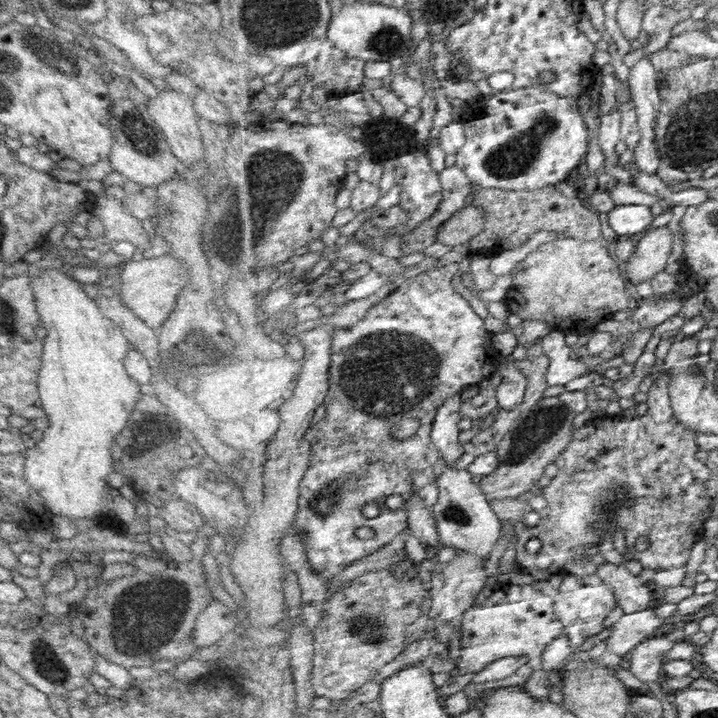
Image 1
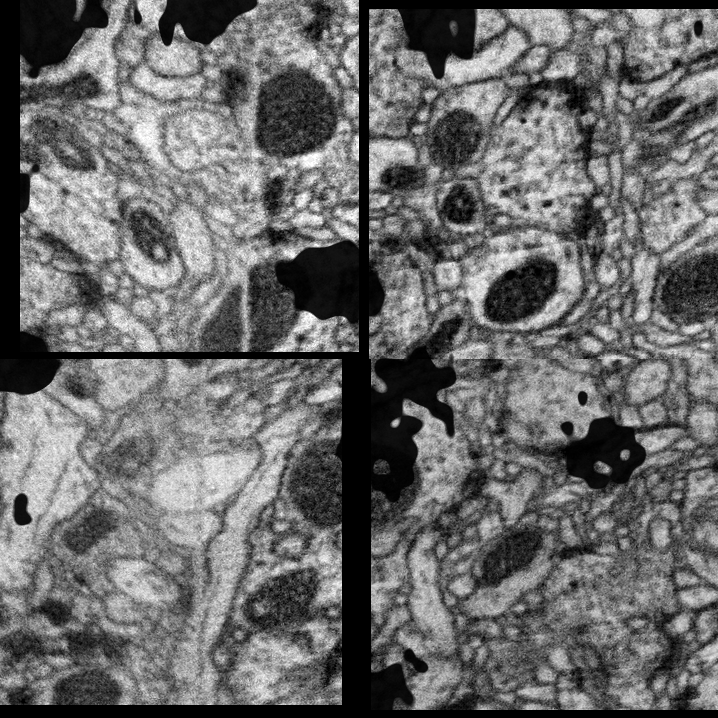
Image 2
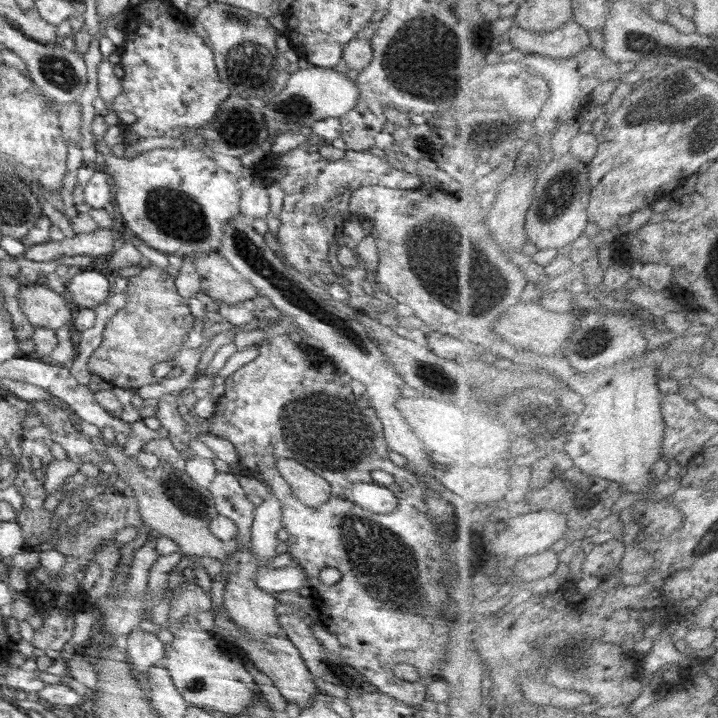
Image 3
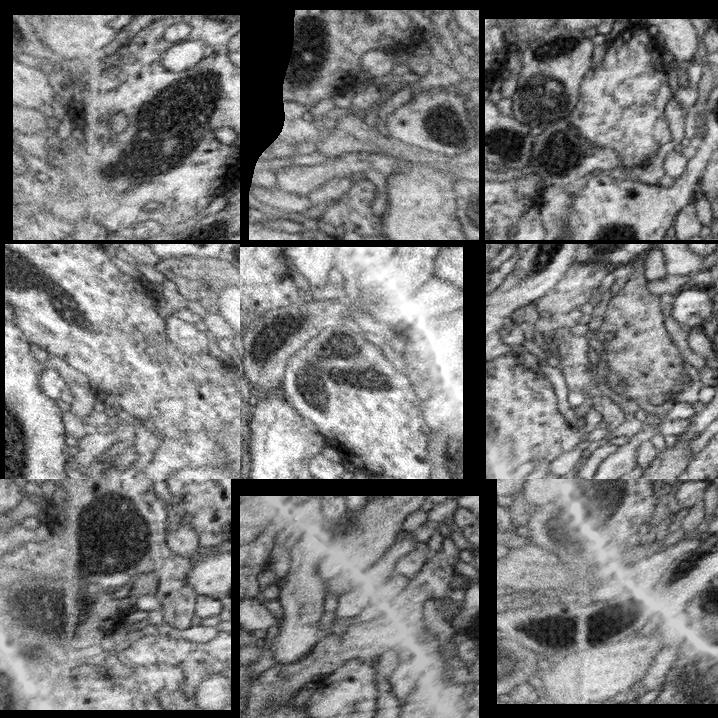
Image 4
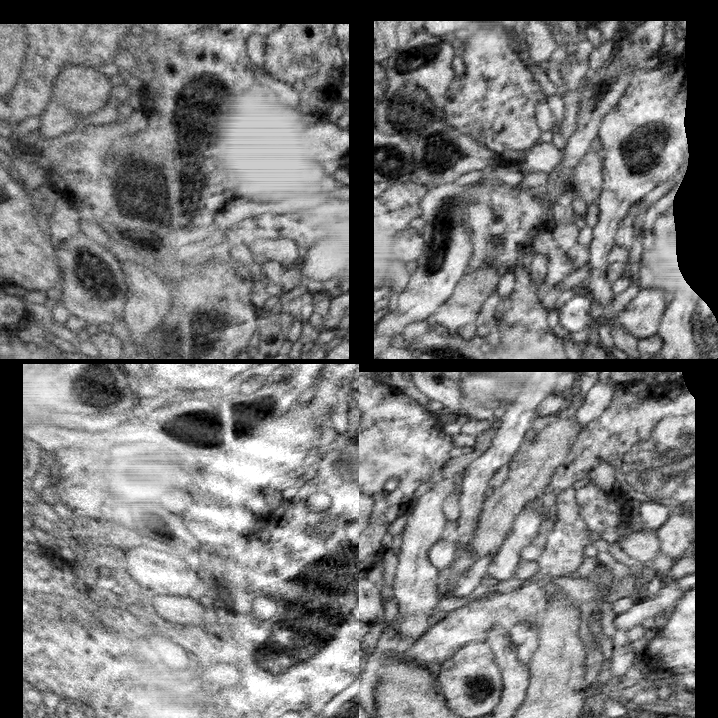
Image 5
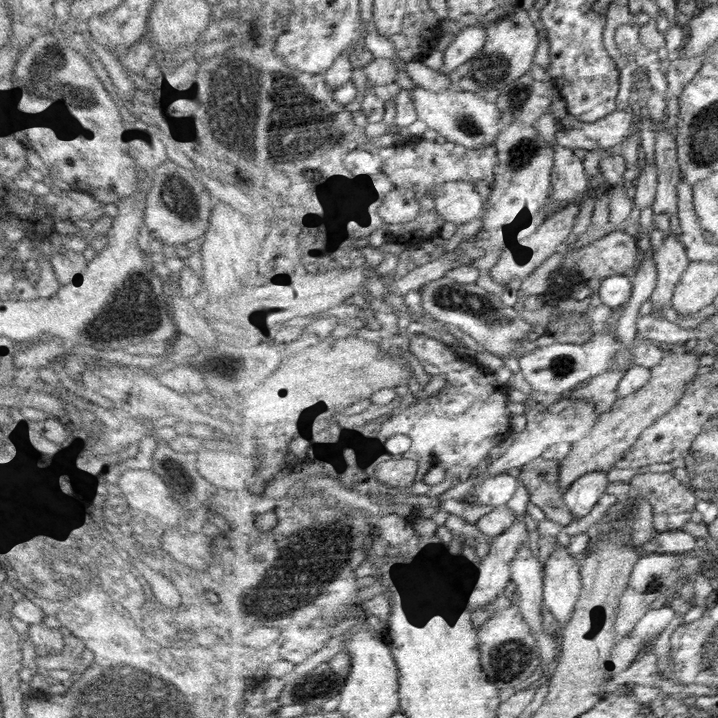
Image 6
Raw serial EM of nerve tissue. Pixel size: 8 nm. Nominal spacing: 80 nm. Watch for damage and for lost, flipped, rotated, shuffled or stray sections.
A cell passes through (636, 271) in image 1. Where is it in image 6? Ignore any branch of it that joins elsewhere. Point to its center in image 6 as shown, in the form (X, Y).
(702, 282)

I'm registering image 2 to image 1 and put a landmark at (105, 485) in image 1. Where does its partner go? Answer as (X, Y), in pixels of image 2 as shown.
(48, 572)

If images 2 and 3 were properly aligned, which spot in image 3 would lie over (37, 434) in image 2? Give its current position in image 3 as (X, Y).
(631, 395)

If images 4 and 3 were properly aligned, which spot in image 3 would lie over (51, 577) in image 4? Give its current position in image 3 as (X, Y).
(484, 101)

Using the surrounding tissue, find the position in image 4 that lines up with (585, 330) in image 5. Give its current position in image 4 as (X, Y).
(694, 324)

